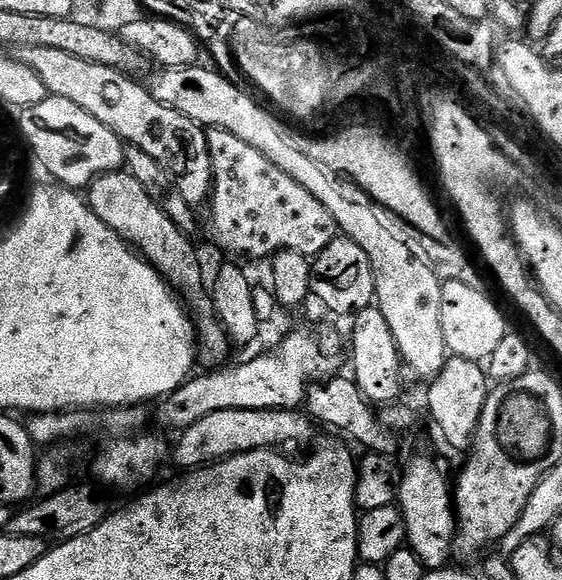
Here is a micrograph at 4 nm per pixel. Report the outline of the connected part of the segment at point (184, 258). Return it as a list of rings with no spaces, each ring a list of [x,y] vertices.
[[[125,171],[108,172],[91,181],[87,189],[89,209],[130,248],[144,256],[191,309],[195,317],[195,339],[200,359],[223,359],[231,351],[231,345],[213,313],[213,301],[207,291],[207,280],[201,277],[201,264],[197,261],[197,252],[193,249],[192,242],[181,233],[180,226],[153,201],[152,194],[131,173]]]

